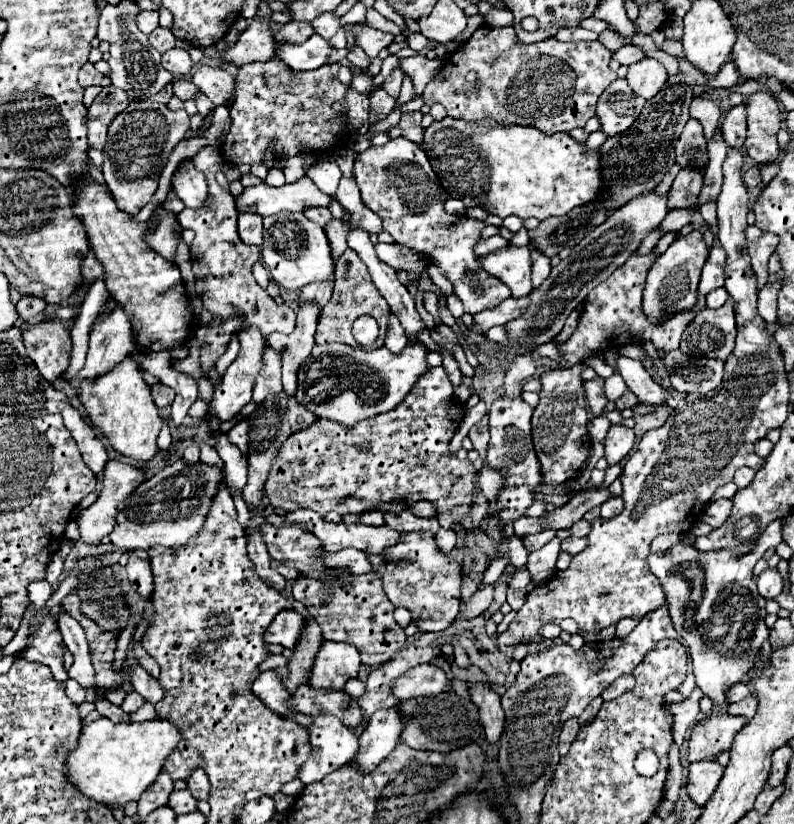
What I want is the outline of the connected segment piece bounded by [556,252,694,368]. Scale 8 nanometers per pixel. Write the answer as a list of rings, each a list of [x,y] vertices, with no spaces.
[[[654,252],[650,256],[632,254],[624,266],[620,266],[610,278],[606,278],[600,286],[596,286],[588,294],[576,332],[572,334],[572,338],[566,344],[556,344],[564,356],[564,360],[560,362],[562,368],[566,368],[566,366],[570,368],[574,364],[580,364],[584,358],[588,358],[592,354],[600,354],[604,350],[618,348],[618,346],[622,346],[630,340],[638,340],[638,338],[652,340],[656,350],[670,352],[670,350],[678,348],[680,336],[682,336],[684,328],[690,324],[690,320],[694,318],[694,312],[688,310],[688,312],[674,314],[660,324],[650,324],[650,320],[642,312],[642,290],[646,284],[646,274],[648,274],[650,266],[654,264],[654,260],[656,260]]]

